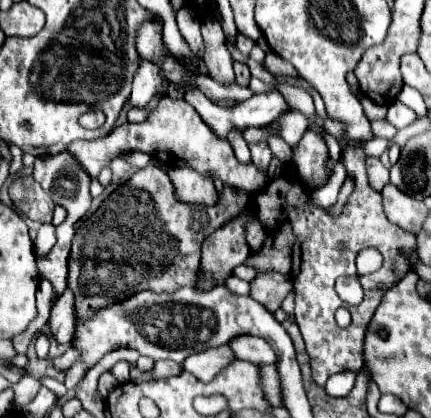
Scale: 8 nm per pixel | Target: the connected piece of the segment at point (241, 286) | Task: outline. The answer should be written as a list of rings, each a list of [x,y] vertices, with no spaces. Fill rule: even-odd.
[[[230,276],[230,278],[226,280],[226,286],[228,286],[234,294],[238,294],[238,296],[248,296],[248,294],[250,294],[250,282],[244,282],[244,280],[236,278],[236,276]]]

